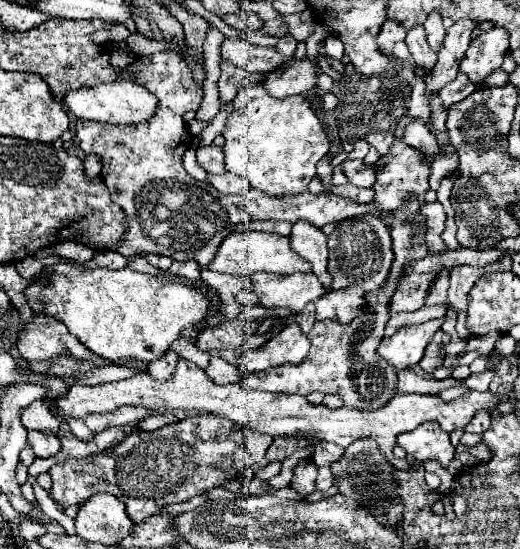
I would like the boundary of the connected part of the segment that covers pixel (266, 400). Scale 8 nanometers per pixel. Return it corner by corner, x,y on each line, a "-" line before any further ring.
179,360
177,372
173,374
171,380
157,382
153,380
147,372
137,374
129,380
119,380
119,382
107,382
107,384
97,384
97,386
81,386
75,384
69,388
69,392
55,400
51,414
57,416
63,424
67,424
71,418
85,418
87,414
107,414
117,410
119,406
143,406
149,410
201,410
201,412
211,412
223,418
233,420
235,424
249,426
253,430
259,430
269,436
305,436
305,438
317,438
317,440
327,440
335,442
341,448
349,446
355,438
361,436
371,436
377,440
381,452
389,460
393,468
407,468
409,462
397,460
393,456
393,446
397,442
397,436
401,432
409,432
417,428
423,422
439,422
443,430
453,432
455,428
463,428
473,414
479,408
493,408
497,404
497,396
491,392
469,392
467,396
461,396
451,402
443,402
439,396
429,396
429,394
397,394
387,406
383,406
377,412
363,414
359,410
341,406
341,408
327,408
323,404
309,404
305,396
287,396
287,394
275,394
275,392
253,392
243,388
239,382
217,386
213,384
205,370
197,368
191,362

